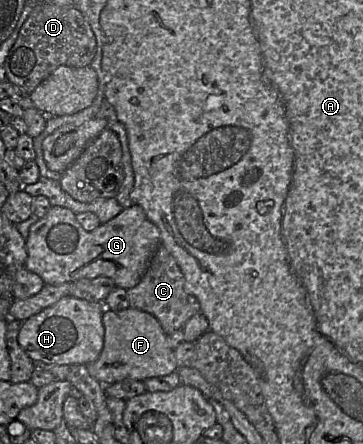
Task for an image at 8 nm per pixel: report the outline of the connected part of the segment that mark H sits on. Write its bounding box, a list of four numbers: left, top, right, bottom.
[18,296,104,365]

